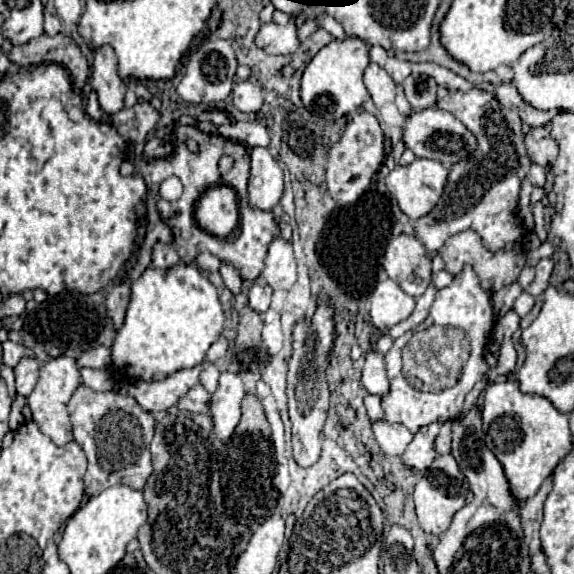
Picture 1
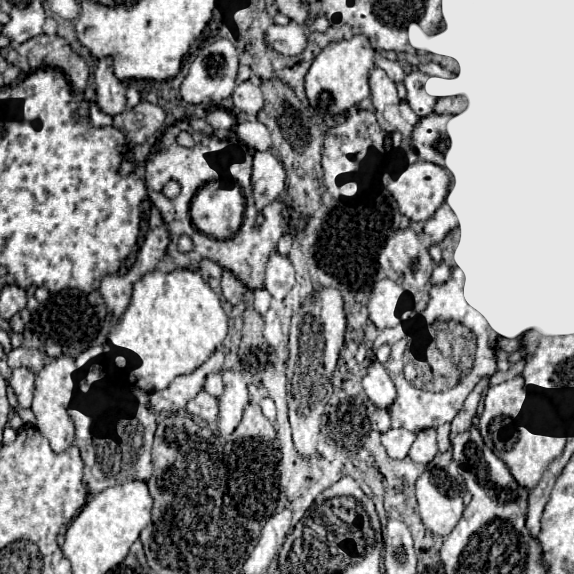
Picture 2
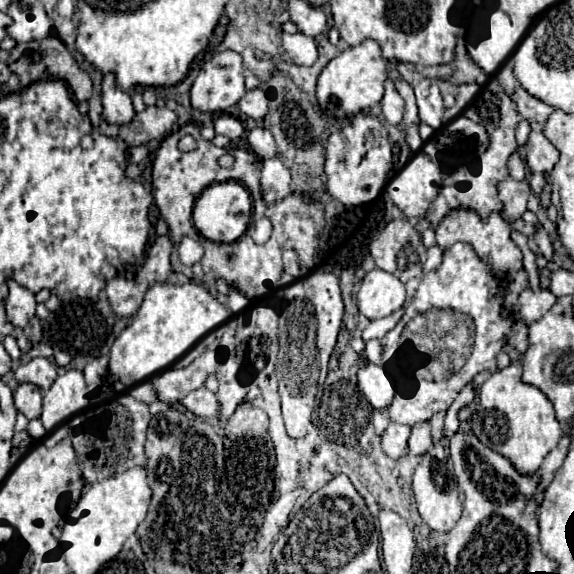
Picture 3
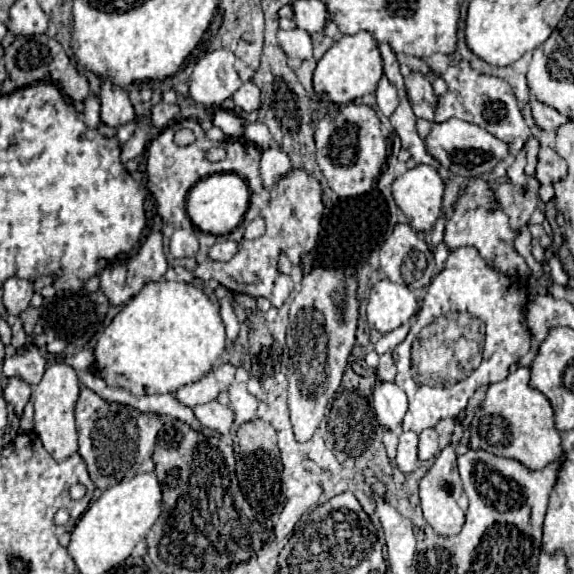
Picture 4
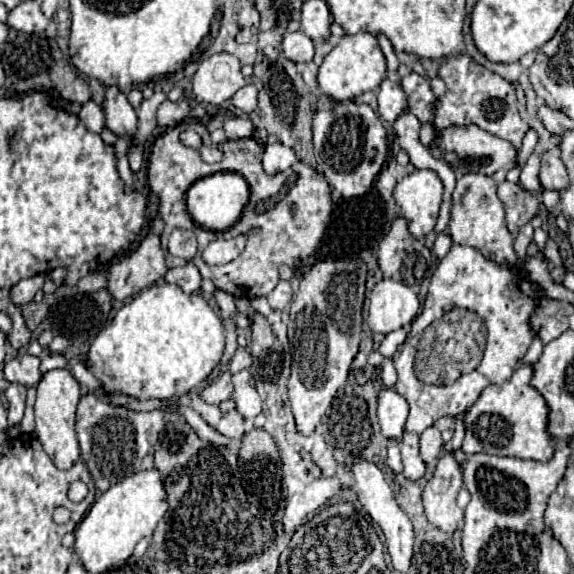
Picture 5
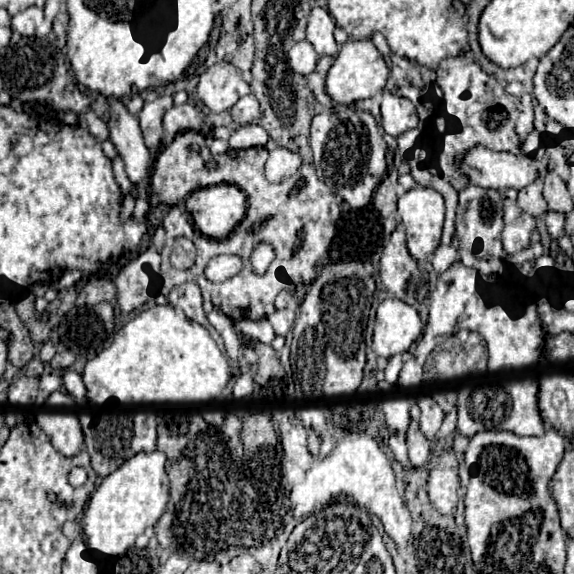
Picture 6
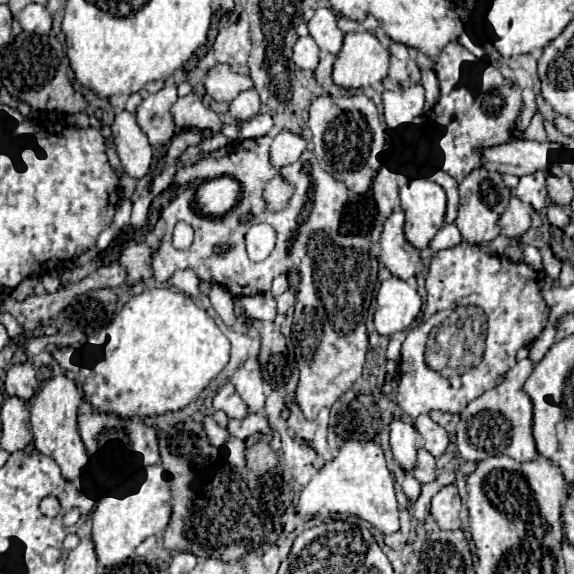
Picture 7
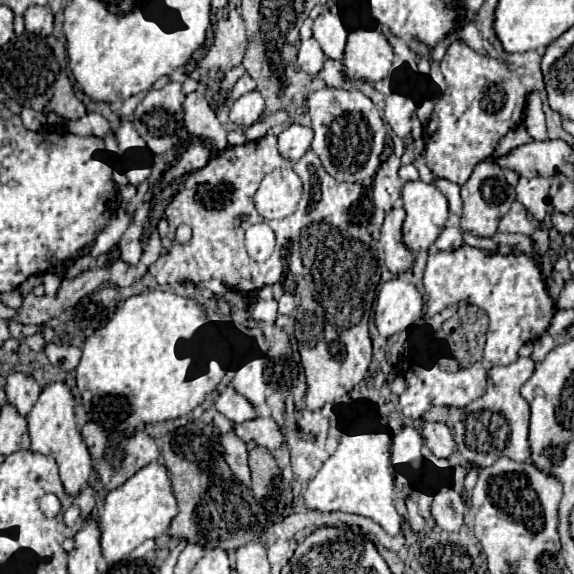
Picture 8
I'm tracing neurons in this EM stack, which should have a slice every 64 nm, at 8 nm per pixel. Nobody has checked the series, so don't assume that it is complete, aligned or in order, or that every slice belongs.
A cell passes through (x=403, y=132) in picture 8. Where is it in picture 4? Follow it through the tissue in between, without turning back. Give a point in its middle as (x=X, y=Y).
(x=387, y=95)

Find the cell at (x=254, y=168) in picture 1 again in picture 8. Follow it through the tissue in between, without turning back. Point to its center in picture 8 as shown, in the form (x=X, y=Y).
(x=293, y=143)

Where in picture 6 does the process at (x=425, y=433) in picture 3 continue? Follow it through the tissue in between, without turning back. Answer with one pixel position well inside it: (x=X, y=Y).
(x=431, y=416)

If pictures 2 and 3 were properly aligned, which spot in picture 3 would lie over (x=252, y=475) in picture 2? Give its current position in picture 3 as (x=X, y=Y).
(x=245, y=467)

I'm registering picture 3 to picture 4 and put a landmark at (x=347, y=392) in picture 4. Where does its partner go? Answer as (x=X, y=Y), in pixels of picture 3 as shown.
(x=338, y=381)

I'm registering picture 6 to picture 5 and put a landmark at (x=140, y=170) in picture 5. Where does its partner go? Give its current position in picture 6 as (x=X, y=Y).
(x=140, y=177)

